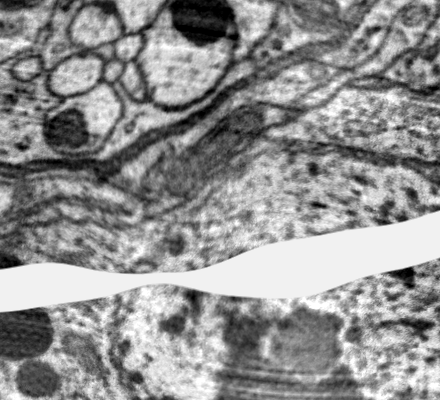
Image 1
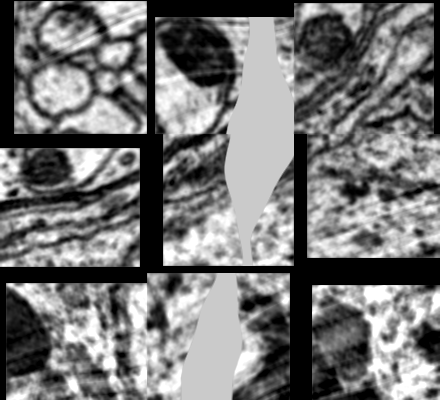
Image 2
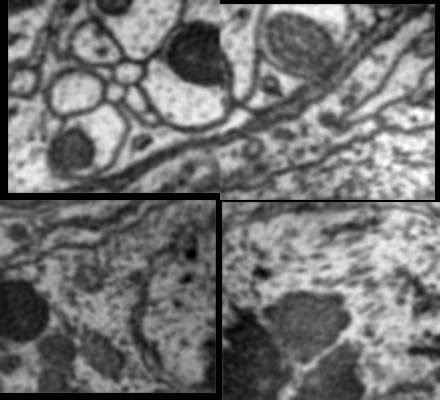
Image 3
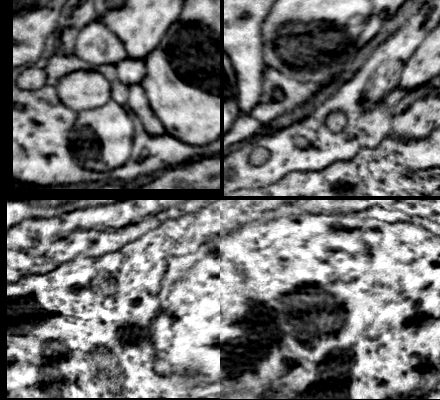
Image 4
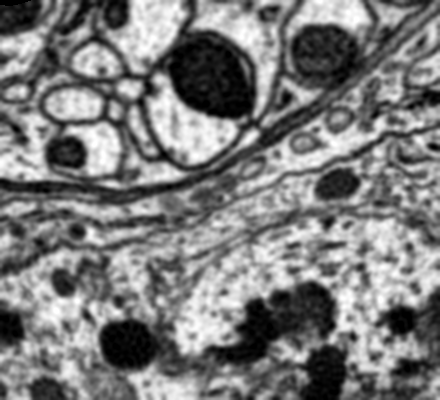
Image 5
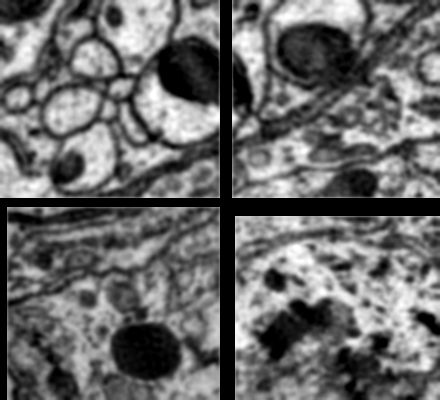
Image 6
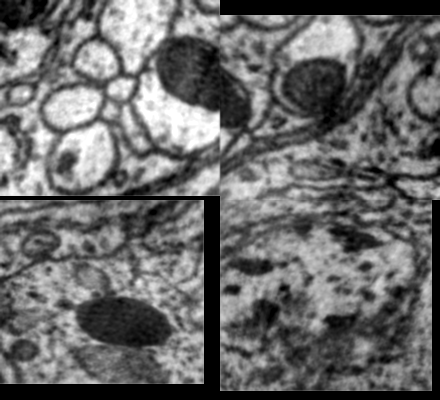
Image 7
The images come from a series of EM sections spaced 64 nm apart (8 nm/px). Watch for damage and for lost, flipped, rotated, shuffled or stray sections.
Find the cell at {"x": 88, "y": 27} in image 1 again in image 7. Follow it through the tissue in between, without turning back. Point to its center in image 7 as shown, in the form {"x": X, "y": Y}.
{"x": 95, "y": 59}

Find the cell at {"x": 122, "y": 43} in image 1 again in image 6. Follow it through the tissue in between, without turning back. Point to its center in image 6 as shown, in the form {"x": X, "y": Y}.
{"x": 123, "y": 88}

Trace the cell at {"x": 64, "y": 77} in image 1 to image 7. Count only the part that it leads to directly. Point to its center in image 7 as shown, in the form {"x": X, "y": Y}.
{"x": 71, "y": 107}

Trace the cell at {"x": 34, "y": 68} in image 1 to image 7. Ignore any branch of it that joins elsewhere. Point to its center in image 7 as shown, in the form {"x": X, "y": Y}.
{"x": 22, "y": 94}

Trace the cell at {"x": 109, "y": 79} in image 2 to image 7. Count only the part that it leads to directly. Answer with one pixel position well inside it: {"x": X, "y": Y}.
{"x": 110, "y": 112}

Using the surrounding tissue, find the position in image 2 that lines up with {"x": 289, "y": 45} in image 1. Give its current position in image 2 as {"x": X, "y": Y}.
{"x": 307, "y": 81}

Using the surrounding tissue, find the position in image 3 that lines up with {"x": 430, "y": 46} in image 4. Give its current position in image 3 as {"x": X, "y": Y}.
{"x": 409, "y": 69}

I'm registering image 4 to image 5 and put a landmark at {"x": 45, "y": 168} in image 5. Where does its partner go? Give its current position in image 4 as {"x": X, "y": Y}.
{"x": 70, "y": 168}

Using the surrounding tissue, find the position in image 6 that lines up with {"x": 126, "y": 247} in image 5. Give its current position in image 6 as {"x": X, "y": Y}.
{"x": 151, "y": 257}

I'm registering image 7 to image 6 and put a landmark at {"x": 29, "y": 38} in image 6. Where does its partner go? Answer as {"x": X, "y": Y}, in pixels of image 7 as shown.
{"x": 33, "y": 41}

